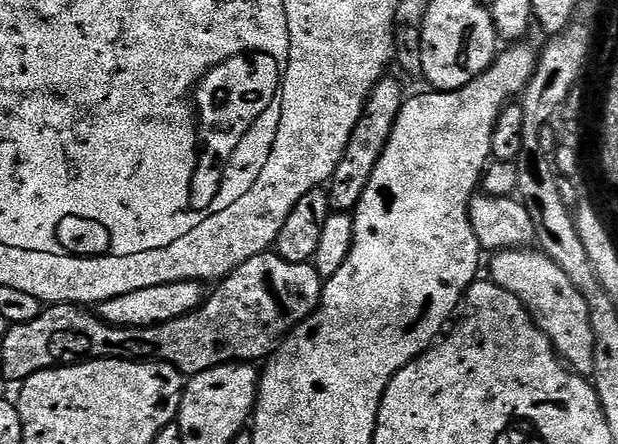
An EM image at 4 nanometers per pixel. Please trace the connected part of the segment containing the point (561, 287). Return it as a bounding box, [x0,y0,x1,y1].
[491,249,594,377]

